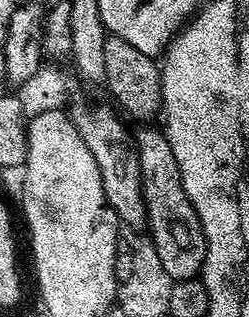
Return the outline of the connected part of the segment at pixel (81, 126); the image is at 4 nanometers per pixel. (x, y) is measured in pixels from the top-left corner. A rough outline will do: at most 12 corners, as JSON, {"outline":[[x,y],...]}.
{"outline":[[79,102],[71,123],[101,168],[126,229],[147,209],[132,131],[108,106]]}

